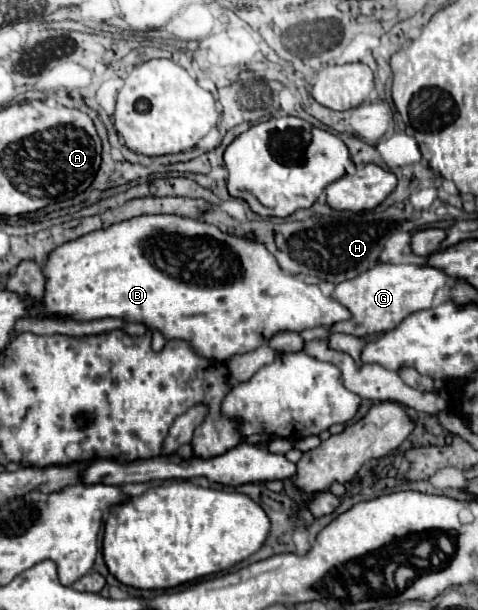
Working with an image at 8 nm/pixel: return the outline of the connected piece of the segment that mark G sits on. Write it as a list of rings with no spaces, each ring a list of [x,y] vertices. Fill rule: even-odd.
[[[377,263],[364,273],[360,273],[358,277],[336,285],[332,297],[350,309],[352,319],[340,321],[338,325],[332,325],[330,329],[334,333],[346,333],[354,337],[386,333],[398,327],[408,315],[422,309],[430,309],[434,293],[442,289],[446,281],[448,281],[448,275],[442,269],[432,267],[428,263],[420,263],[420,265]]]

